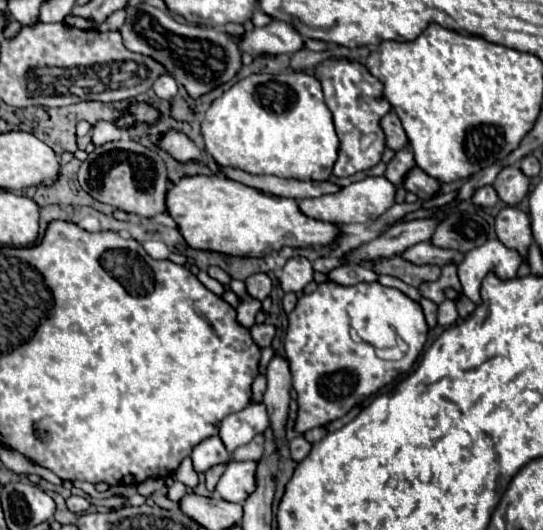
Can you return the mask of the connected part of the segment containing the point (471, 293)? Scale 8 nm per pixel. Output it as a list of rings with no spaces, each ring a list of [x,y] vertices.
[[[497,238],[487,240],[483,246],[469,250],[459,264],[459,280],[463,286],[463,294],[475,304],[481,302],[479,298],[481,278],[485,278],[489,270],[501,274],[501,278],[513,278],[521,262],[523,258],[517,250],[503,246]]]

